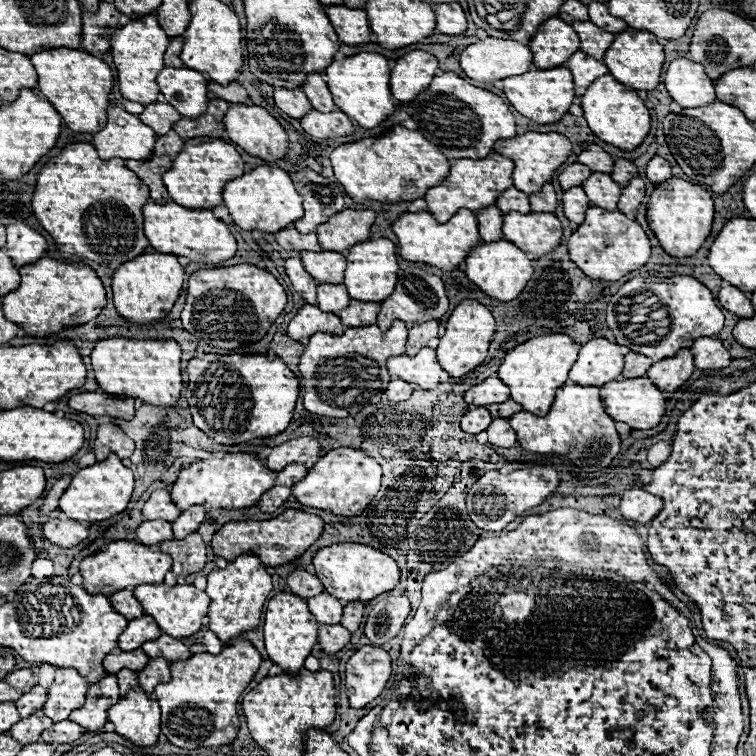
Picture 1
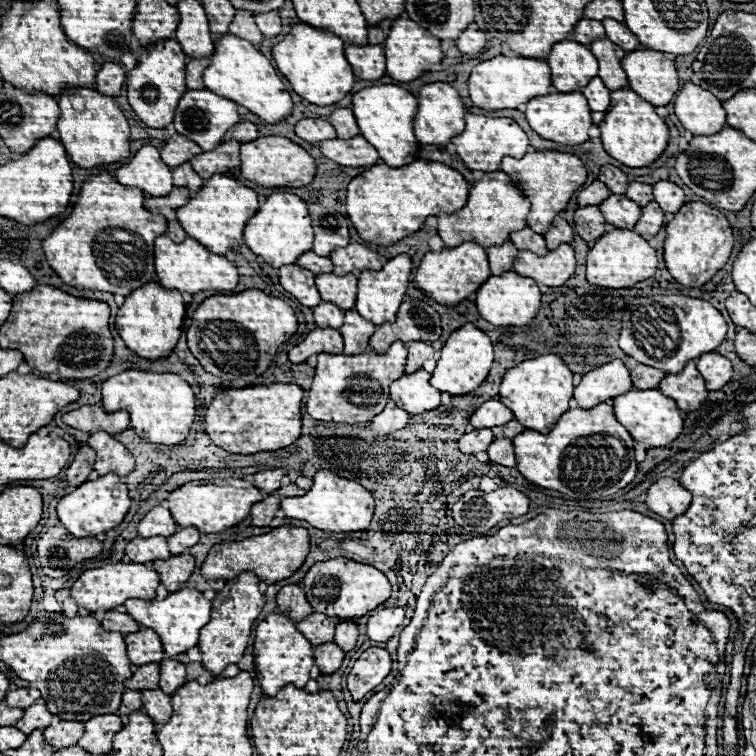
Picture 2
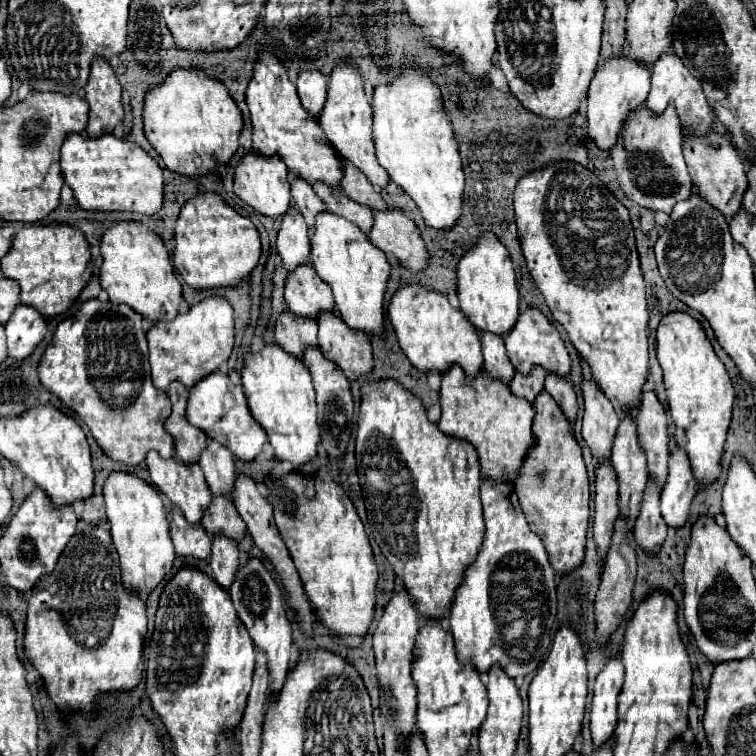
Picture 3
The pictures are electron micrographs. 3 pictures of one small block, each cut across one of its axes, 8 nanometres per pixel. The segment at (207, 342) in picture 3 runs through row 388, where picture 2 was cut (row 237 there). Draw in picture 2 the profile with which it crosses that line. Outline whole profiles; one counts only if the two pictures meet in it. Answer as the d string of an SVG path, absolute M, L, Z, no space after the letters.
M160 236L154 242L154 258L156 258L156 276L158 282L170 290L198 294L198 292L232 292L238 284L238 270L224 256L208 252L202 244L192 238L186 238L182 244L172 242L168 236Z

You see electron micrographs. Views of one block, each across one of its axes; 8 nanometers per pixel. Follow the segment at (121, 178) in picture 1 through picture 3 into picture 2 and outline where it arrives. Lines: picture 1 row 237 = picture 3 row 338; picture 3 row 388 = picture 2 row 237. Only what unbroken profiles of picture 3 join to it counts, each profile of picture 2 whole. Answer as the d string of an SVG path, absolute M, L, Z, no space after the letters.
M100 174L84 182L72 214L44 238L42 246L64 284L128 296L134 288L156 280L152 244L164 232L166 218L144 208L144 194L138 188L126 188L112 176Z

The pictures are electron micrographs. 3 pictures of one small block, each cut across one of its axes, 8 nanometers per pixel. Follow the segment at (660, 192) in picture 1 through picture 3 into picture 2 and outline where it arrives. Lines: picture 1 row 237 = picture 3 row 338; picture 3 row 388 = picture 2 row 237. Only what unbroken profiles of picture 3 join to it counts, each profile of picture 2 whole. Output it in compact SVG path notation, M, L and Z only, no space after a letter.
M688 202L674 214L674 220L666 226L666 240L664 240L664 260L668 272L680 284L706 284L730 258L734 246L734 234L726 220L726 216L704 202Z

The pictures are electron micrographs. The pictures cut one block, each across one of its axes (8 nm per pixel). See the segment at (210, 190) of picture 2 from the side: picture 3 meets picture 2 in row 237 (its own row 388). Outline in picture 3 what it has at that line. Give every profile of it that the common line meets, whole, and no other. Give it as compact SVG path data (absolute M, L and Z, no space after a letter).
M214 372L198 380L188 392L186 418L190 420L192 426L198 426L210 438L224 444L236 458L250 462L262 452L262 446L266 442L266 432L262 430L262 426L258 426L258 422L250 414L242 386L232 384L228 378L230 378L228 374Z

